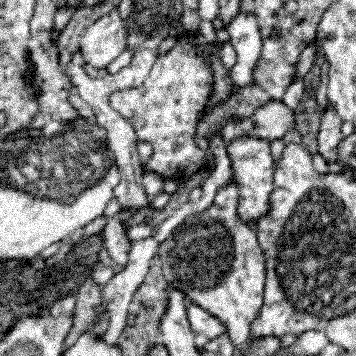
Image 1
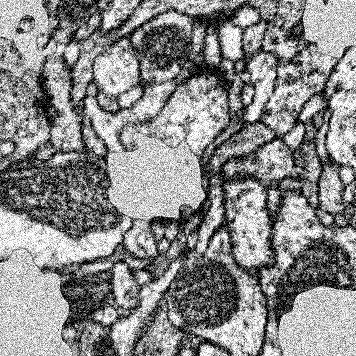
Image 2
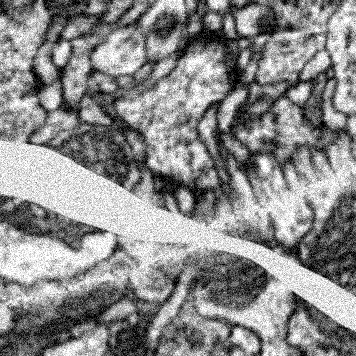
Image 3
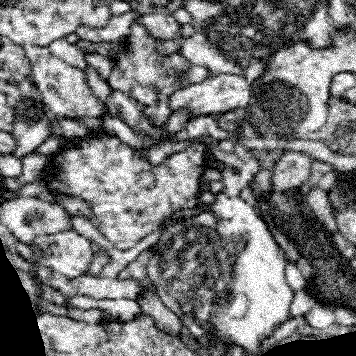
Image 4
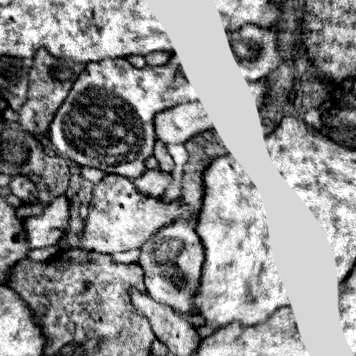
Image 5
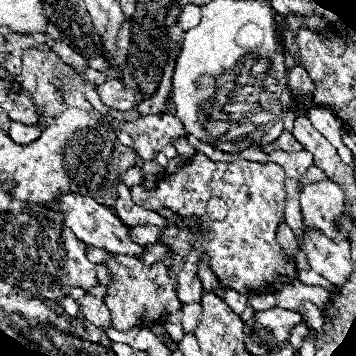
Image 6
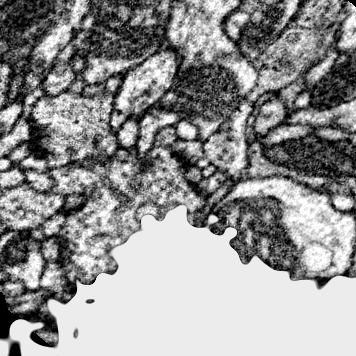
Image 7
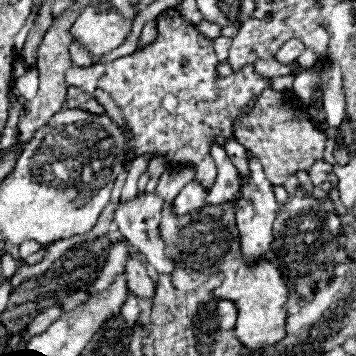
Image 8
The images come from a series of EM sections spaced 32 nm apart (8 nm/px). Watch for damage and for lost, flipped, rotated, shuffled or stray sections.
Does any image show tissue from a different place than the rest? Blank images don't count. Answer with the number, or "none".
5

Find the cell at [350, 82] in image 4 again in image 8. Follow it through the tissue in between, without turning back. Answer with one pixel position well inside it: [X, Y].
[228, 312]

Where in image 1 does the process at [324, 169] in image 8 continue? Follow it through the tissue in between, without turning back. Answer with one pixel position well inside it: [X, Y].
[330, 137]

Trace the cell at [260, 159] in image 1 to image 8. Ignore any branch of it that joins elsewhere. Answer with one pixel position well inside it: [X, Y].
[259, 205]

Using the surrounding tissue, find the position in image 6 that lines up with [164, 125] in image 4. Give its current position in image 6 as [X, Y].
[166, 242]

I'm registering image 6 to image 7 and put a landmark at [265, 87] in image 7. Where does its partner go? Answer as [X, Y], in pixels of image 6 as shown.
[81, 102]

